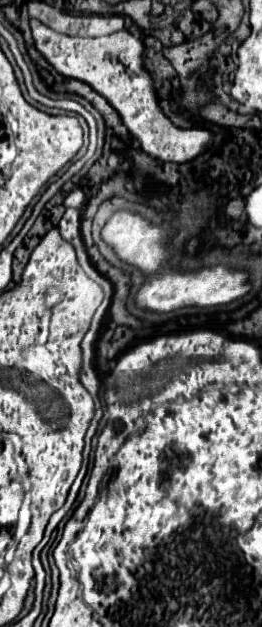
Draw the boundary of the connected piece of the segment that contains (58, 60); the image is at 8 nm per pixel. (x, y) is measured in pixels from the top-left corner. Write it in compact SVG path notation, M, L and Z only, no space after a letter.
M30 19L29 25L37 50L47 58L47 62L63 76L83 80L95 92L99 92L121 116L127 130L141 142L141 148L163 162L189 162L197 158L207 144L212 133L205 127L193 126L189 129L177 128L161 110L157 94L153 88L151 72L143 64L145 44L127 30L101 36L101 38L73 38L51 30L37 19Z

